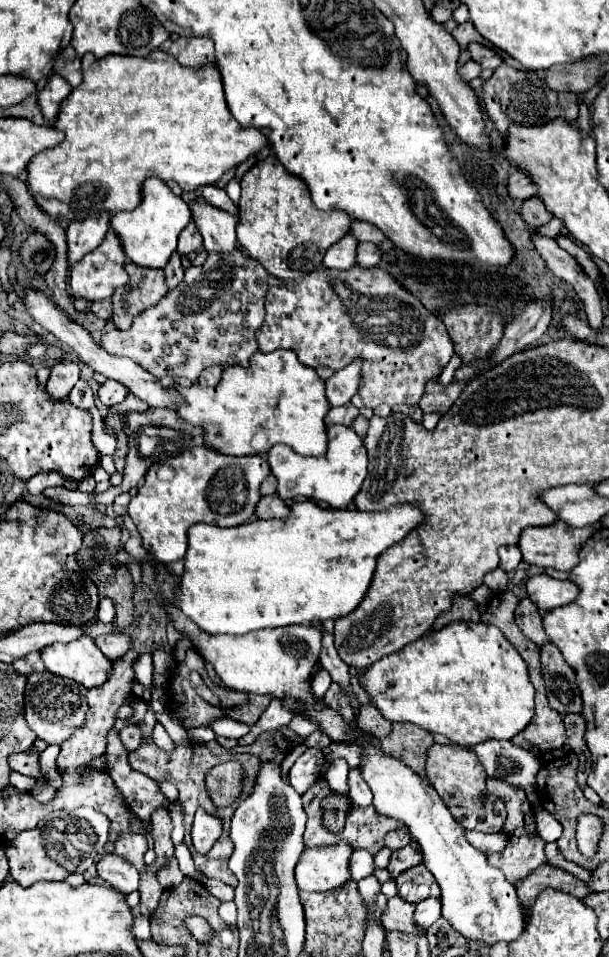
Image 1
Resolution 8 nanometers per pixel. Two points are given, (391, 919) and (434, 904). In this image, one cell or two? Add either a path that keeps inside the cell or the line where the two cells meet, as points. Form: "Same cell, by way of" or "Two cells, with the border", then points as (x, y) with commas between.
Two cells, with the border (416, 904), (414, 915), (416, 923), (421, 928), (423, 928), (423, 930), (426, 930)

